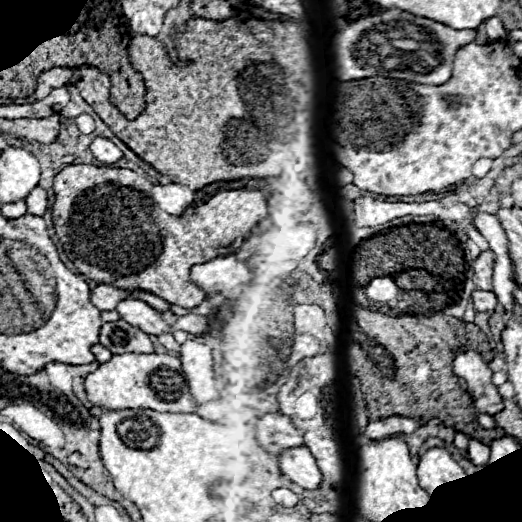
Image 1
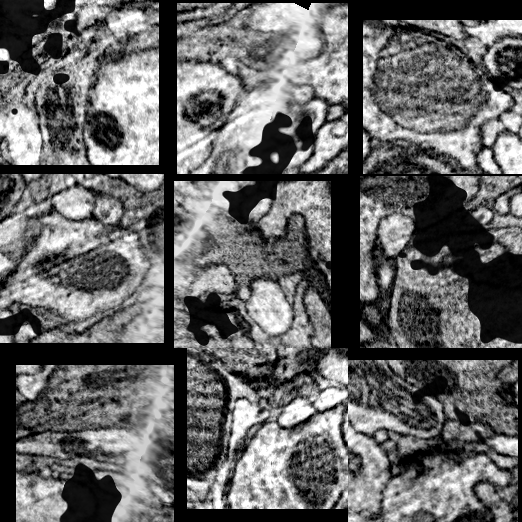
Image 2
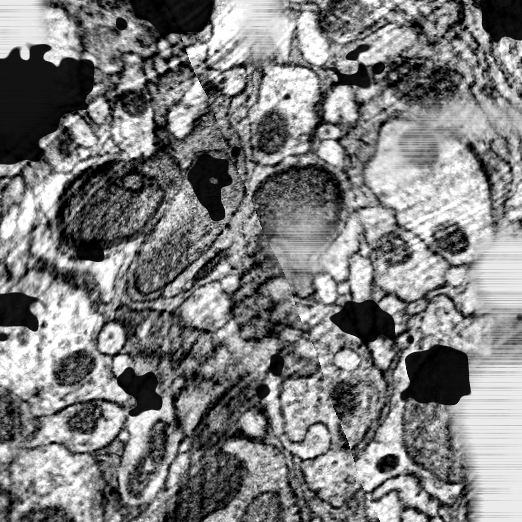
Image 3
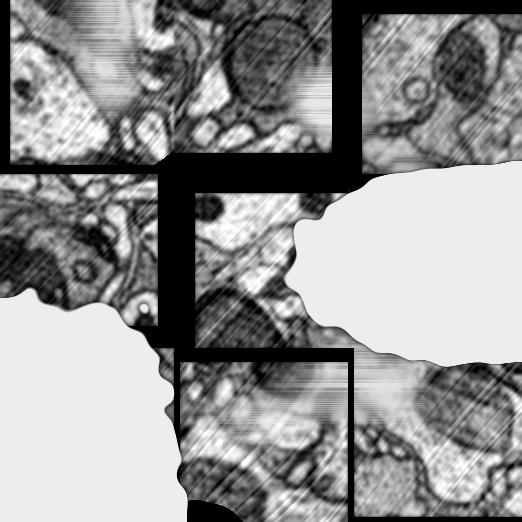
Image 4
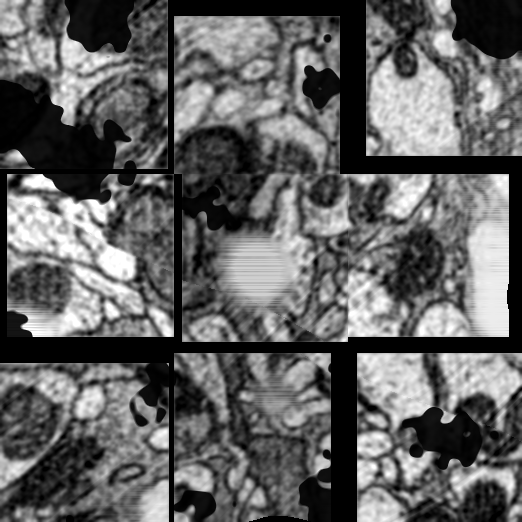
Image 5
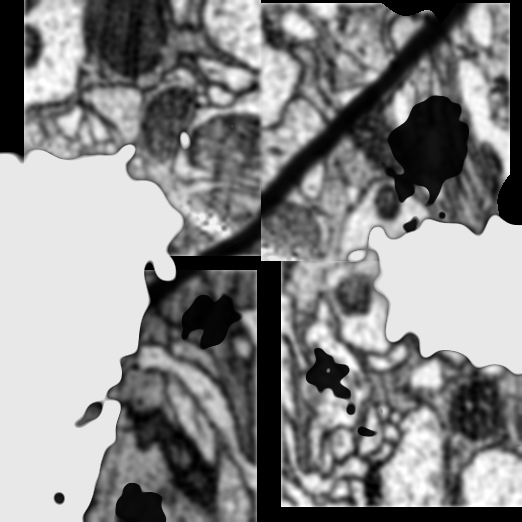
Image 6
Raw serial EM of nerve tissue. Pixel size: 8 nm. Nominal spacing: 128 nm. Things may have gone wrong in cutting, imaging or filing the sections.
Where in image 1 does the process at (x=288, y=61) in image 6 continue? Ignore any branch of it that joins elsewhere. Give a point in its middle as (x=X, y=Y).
(x=382, y=489)

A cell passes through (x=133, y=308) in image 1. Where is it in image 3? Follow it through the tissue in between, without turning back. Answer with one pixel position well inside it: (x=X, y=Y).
(x=362, y=274)

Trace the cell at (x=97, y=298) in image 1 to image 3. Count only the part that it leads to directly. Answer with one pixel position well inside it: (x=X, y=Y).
(x=384, y=351)

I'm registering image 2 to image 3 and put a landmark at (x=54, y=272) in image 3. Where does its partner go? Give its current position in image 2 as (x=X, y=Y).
(x=237, y=481)

